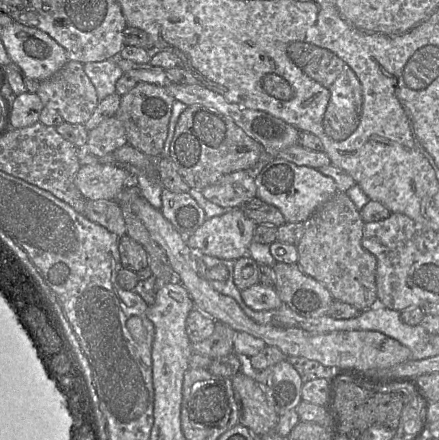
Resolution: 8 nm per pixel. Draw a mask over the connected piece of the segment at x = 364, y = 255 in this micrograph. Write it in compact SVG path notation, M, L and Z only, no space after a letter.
M337 191L304 222L304 234L297 244L297 263L302 271L323 284L334 300L350 304L360 311L374 307L378 303L376 287L377 258L362 245L364 224L360 211L348 194Z

